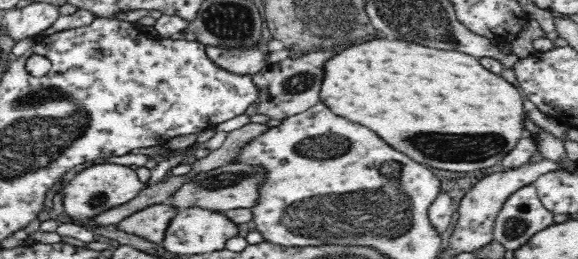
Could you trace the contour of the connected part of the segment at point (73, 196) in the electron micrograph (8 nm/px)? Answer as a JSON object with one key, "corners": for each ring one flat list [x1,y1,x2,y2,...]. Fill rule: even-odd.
{"corners":[[94,164,91,168,79,172,63,189,63,206,65,212,71,216,76,223,87,222,98,212,108,208,119,206,135,198,140,190,144,188,143,182,131,170,130,166,121,164]]}

